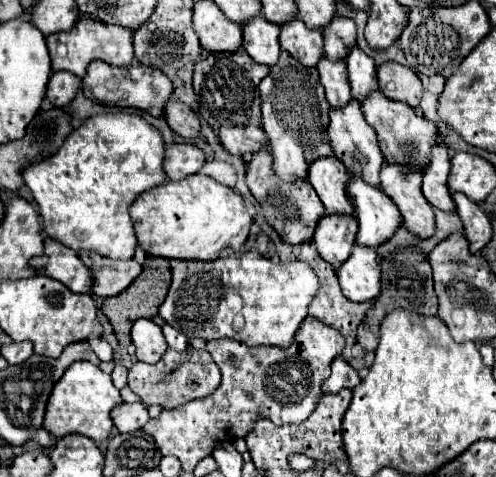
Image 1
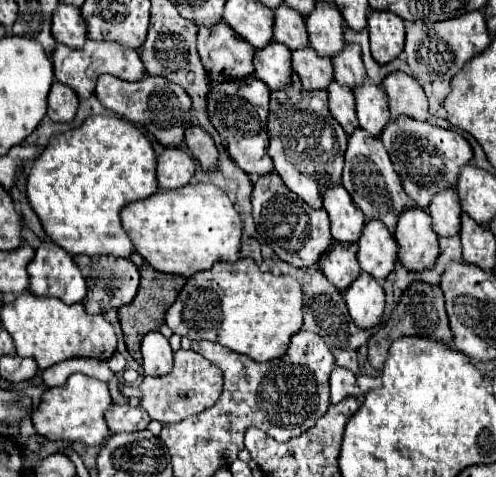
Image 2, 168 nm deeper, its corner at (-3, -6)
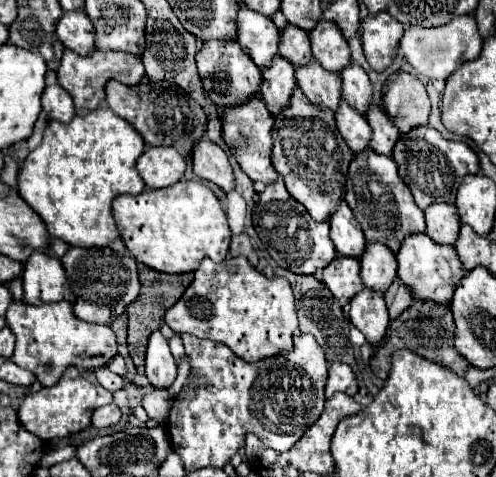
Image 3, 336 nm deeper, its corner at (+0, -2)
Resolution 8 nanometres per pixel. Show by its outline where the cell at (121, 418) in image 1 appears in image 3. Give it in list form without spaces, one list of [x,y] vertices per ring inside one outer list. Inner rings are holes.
[[[112,402],[106,404],[102,408],[96,408],[92,414],[92,426],[94,428],[106,428],[106,426],[114,426],[122,420],[122,410]]]

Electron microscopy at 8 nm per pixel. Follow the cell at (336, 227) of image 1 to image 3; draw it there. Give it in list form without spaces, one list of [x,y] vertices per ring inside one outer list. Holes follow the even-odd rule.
[[[336,256],[324,268],[322,274],[324,274],[322,276],[322,282],[330,288],[332,296],[340,302],[340,306],[346,306],[362,290],[358,258]]]

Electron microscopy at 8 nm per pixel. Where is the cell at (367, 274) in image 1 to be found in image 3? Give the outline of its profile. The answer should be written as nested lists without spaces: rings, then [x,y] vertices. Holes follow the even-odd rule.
[[[364,286],[362,292],[350,300],[350,322],[366,336],[372,346],[378,344],[390,322],[384,298],[376,290]]]

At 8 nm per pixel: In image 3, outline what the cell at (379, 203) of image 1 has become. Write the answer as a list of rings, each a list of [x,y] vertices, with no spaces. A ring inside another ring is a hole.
[[[366,242],[360,264],[362,282],[380,294],[386,292],[396,276],[396,254],[382,242]]]

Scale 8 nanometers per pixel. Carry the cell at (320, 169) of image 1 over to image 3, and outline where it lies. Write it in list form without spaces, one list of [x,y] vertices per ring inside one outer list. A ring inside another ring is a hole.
[[[340,202],[338,210],[330,214],[330,238],[336,246],[336,250],[344,256],[362,256],[366,238],[362,234],[362,228],[358,226],[358,220],[354,218],[354,212],[346,202]]]

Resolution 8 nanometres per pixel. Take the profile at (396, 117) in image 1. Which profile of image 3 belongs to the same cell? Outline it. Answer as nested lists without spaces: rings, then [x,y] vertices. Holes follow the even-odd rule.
[[[416,126],[408,134],[402,134],[394,146],[392,158],[398,166],[400,178],[410,188],[416,204],[426,210],[434,202],[454,202],[456,190],[464,174],[478,172],[478,156],[464,142],[446,140],[438,130],[430,126]]]

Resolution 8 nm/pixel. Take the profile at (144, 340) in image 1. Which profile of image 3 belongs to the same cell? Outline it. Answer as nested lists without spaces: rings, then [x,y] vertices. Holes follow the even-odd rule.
[[[160,332],[150,334],[148,340],[146,376],[156,388],[168,388],[176,380],[176,360],[170,354],[168,340]]]

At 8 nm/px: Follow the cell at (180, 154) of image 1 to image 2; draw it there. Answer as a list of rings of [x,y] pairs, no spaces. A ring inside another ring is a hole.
[[[165,148],[157,156],[157,182],[161,190],[177,190],[189,184],[193,174],[195,162],[181,148]]]

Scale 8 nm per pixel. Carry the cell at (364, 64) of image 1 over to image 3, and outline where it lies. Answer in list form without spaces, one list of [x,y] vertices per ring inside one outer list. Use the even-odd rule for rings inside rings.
[[[370,104],[366,110],[366,120],[372,128],[372,140],[370,140],[370,148],[378,154],[388,154],[392,156],[392,148],[400,136],[400,130],[390,122],[388,114],[382,112],[380,106]]]

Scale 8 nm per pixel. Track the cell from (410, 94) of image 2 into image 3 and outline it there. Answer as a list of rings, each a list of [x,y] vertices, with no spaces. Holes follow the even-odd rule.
[[[394,72],[384,82],[384,110],[400,132],[408,132],[414,126],[426,126],[430,114],[430,100],[424,84],[408,74]]]

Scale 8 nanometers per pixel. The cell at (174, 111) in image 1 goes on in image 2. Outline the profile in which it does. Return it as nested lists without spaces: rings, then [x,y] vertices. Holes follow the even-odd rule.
[[[199,126],[189,128],[185,132],[185,142],[187,142],[187,148],[193,152],[195,160],[199,160],[199,164],[201,164],[203,170],[217,168],[219,150],[217,150],[213,138],[203,128],[199,128]]]

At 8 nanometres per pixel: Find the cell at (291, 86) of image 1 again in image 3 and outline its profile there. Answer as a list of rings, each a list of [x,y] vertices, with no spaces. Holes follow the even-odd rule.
[[[294,88],[290,104],[274,118],[272,138],[272,164],[282,174],[290,196],[304,204],[314,220],[328,220],[330,212],[342,202],[346,172],[354,154],[338,134],[334,112],[314,106],[300,88]]]

